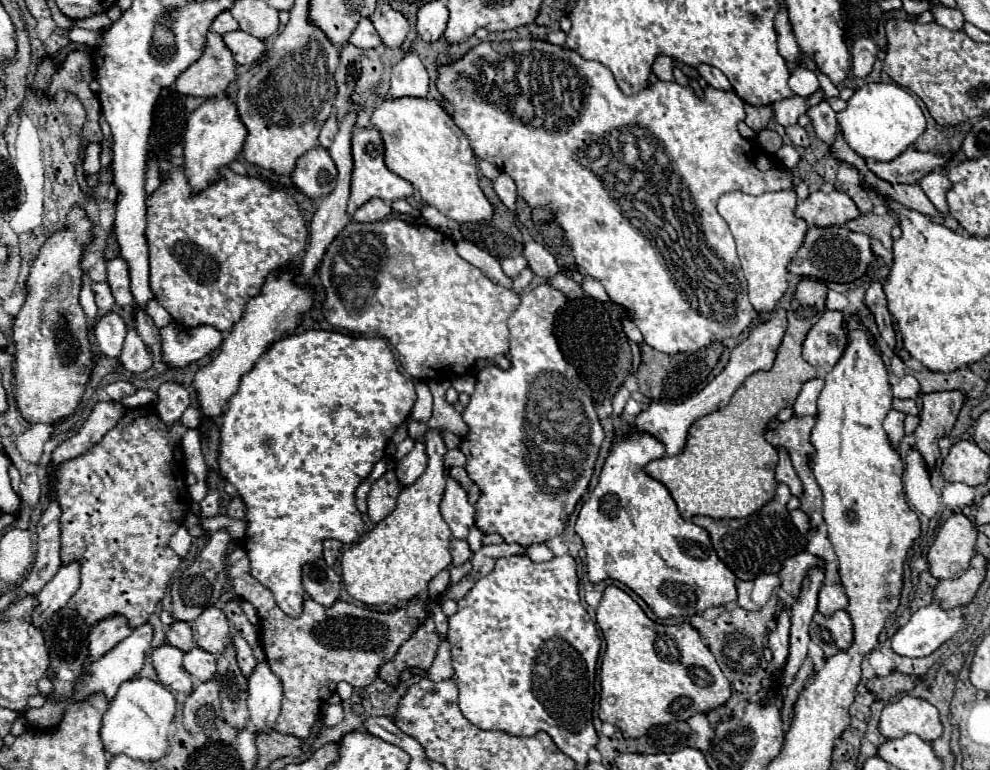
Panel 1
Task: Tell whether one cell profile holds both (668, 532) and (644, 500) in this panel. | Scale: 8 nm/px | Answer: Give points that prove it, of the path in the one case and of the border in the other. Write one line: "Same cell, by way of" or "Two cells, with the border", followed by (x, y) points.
Same cell, by way of (657, 514)

